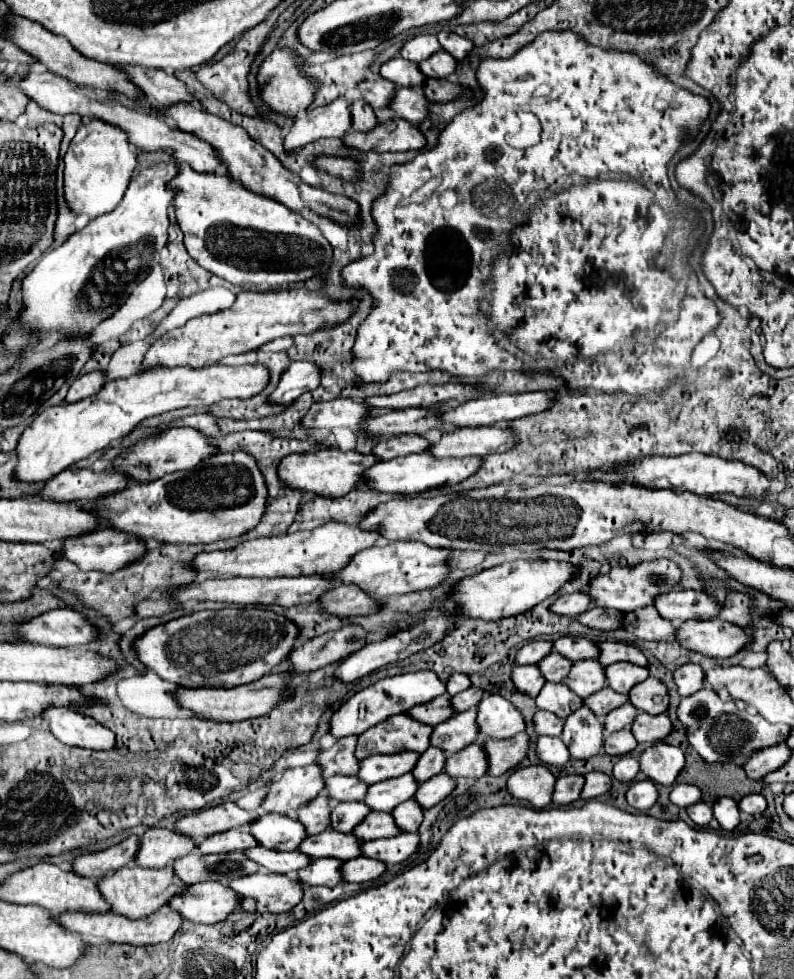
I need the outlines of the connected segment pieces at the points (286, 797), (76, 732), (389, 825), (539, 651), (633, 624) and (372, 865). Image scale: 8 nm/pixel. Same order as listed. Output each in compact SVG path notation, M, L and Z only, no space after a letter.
M310 764L304 768L288 768L284 770L280 780L272 780L268 784L268 792L260 804L264 812L290 814L298 810L302 804L308 804L324 790L324 778L320 774L318 764Z
M48 706L40 716L48 722L52 734L64 744L94 750L114 748L112 730L68 706Z
M370 812L352 832L358 836L358 840L378 840L378 838L392 838L398 836L400 830L394 824L392 816L386 816L386 812Z
M536 640L536 642L528 642L524 644L518 652L516 652L516 666L524 666L524 664L536 664L538 660L542 660L542 656L546 656L552 650L552 642L544 642L544 640Z
M654 606L626 612L622 616L622 628L628 630L630 634L634 634L636 638L642 638L642 640L660 642L664 638L674 636L674 624L668 620L662 620L662 616L658 616Z
M358 856L354 860L346 860L340 868L340 874L346 882L368 882L376 880L384 872L384 864L378 860L370 860L364 856Z

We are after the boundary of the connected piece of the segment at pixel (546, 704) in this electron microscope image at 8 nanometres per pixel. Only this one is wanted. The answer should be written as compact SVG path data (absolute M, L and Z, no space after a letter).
M546 682L544 688L540 690L540 696L536 698L536 706L540 710L548 710L564 720L566 716L570 716L574 710L578 710L582 706L582 698L576 696L574 692L570 692L564 684Z

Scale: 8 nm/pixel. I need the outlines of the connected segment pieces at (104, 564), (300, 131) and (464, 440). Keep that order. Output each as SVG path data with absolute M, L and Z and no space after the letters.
M98 528L94 532L62 540L60 544L54 546L54 552L58 552L60 558L74 562L80 570L114 572L122 568L126 560L138 560L138 556L142 556L142 548L146 548L144 540L134 540L134 536L126 536L126 532L110 532L110 528Z
M338 98L322 108L308 110L306 118L296 118L284 136L284 150L294 152L320 138L342 138L350 130L350 102Z
M456 428L446 432L440 442L430 444L428 452L436 458L466 458L506 452L516 444L516 434L508 428Z

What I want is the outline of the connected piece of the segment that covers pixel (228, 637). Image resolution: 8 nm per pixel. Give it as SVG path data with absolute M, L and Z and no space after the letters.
M266 608L202 610L146 630L134 640L138 660L162 680L186 688L232 688L254 682L280 666L294 648L298 630L292 622L280 626L280 616Z

